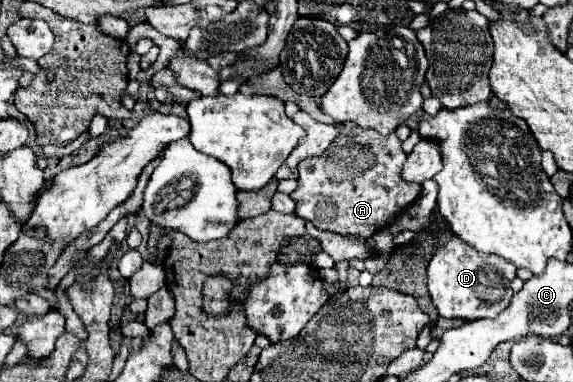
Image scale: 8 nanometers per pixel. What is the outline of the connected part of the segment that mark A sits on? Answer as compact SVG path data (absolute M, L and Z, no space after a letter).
M343 123L337 129L339 129L339 135L325 155L301 163L297 173L299 187L291 193L291 199L297 205L295 213L311 221L321 231L371 237L379 229L387 227L387 223L393 221L401 211L405 211L405 207L409 207L417 199L417 195L421 193L421 187L413 187L413 183L405 183L401 179L401 167L407 155L403 153L401 141L397 139L395 133L383 137L383 135L377 135L377 131L365 131L355 123Z

